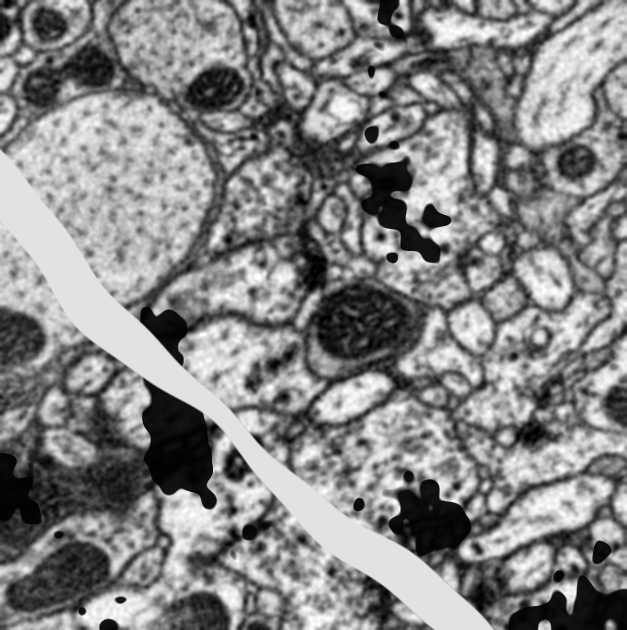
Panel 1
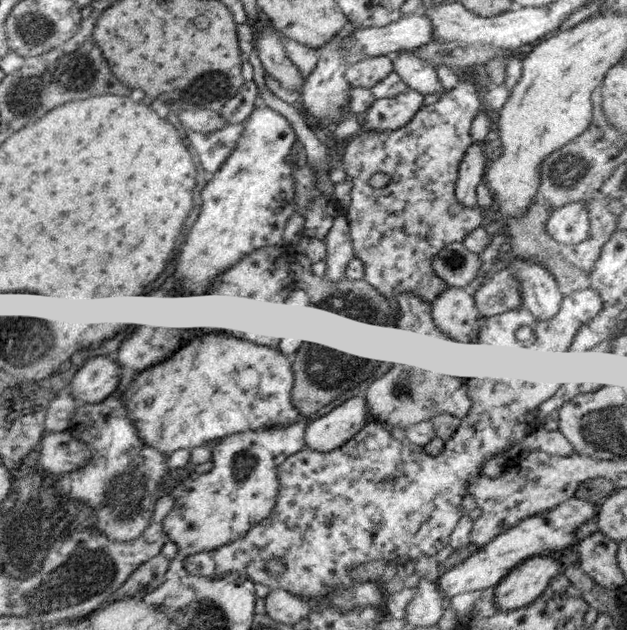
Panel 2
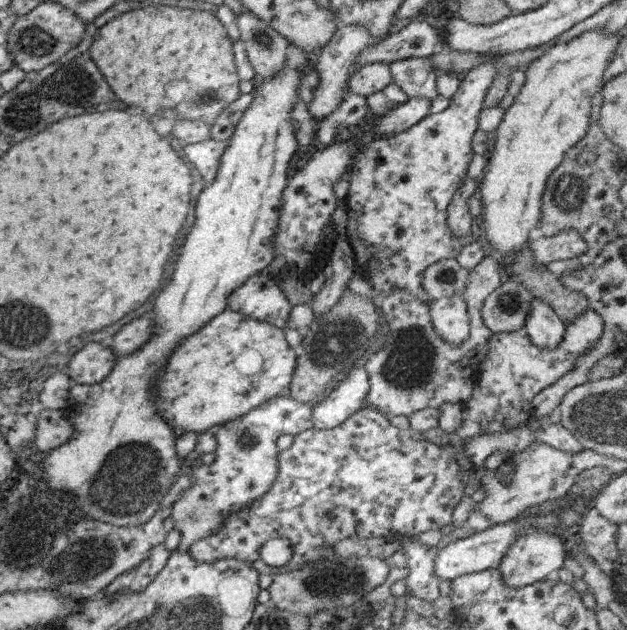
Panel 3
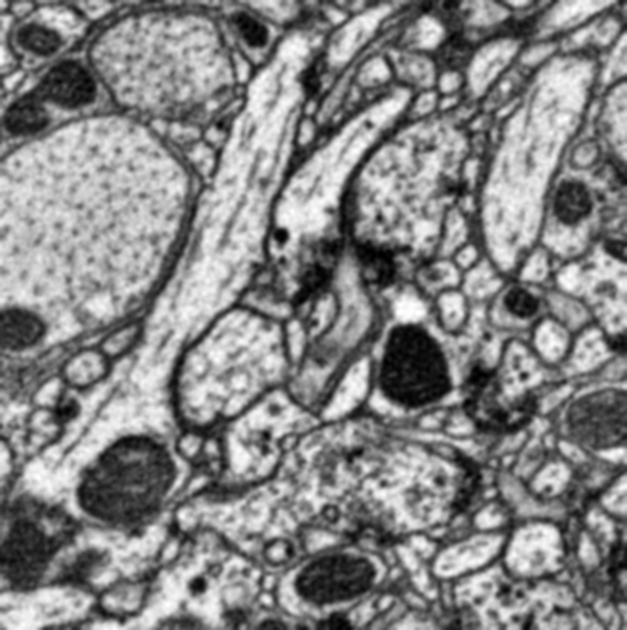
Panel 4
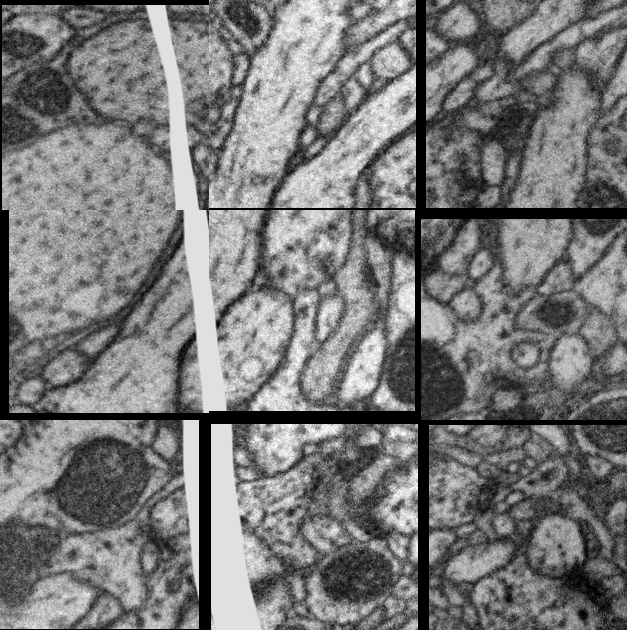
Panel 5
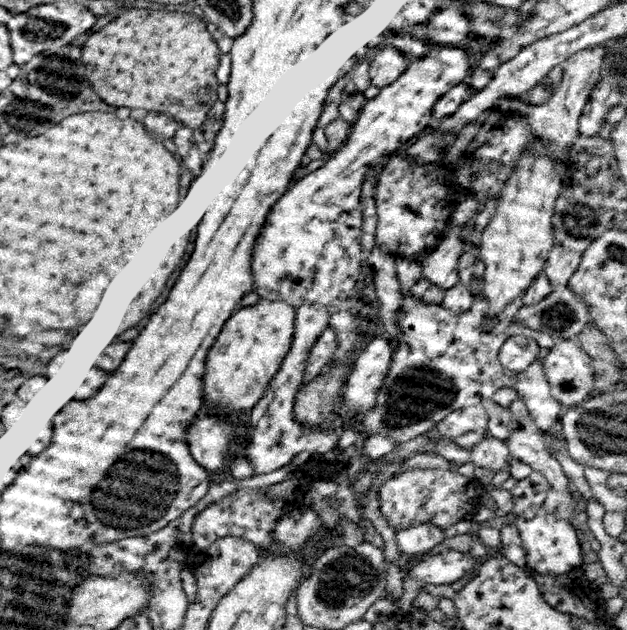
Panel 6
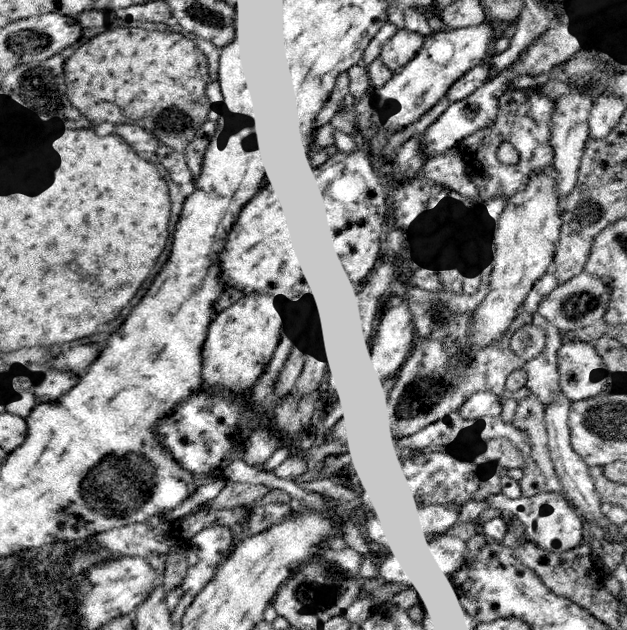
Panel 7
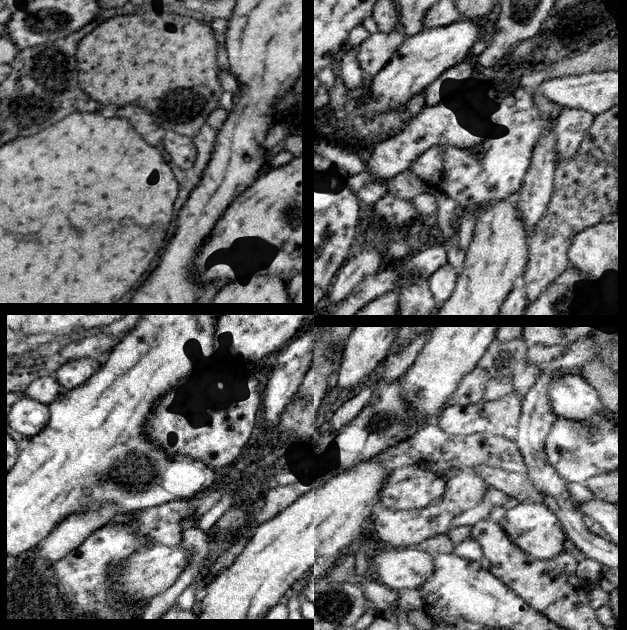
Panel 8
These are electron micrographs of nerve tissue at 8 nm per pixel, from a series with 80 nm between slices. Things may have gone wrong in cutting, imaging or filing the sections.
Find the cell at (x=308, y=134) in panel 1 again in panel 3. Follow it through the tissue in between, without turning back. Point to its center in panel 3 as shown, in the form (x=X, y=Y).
(x=332, y=66)

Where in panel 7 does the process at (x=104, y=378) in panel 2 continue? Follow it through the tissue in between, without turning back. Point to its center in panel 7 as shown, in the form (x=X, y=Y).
(x=51, y=386)

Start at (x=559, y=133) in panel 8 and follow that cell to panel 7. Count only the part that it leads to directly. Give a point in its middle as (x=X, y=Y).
(x=606, y=111)

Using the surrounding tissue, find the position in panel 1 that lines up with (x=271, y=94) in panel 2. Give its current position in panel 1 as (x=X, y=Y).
(x=277, y=98)

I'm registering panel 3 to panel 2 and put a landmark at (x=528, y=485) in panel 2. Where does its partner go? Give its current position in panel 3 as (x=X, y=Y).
(x=529, y=472)

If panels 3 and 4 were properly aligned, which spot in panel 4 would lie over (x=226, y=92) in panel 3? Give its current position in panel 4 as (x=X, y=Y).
(x=226, y=92)

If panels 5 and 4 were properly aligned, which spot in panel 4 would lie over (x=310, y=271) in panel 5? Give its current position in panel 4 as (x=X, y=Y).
(x=305, y=282)

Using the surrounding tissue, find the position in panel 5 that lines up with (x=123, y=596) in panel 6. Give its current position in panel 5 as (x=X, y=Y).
(x=97, y=586)

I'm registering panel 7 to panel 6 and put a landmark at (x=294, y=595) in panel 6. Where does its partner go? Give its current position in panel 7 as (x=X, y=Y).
(x=270, y=593)

